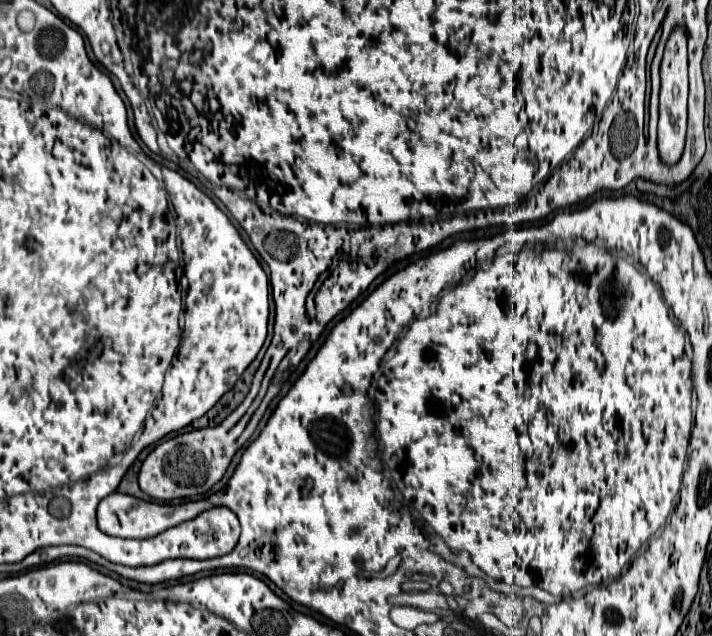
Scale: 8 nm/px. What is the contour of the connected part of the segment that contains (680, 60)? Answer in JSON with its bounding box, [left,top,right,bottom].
[658,28,688,162]

